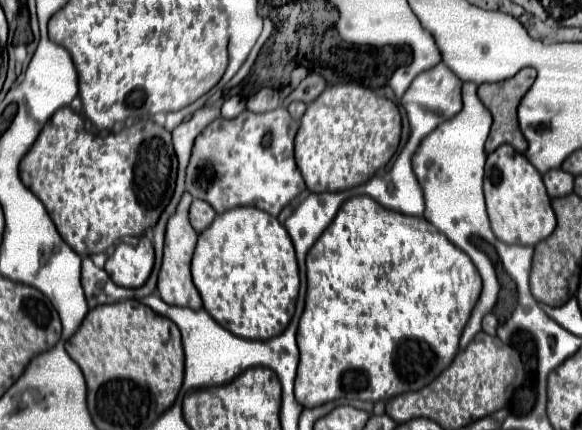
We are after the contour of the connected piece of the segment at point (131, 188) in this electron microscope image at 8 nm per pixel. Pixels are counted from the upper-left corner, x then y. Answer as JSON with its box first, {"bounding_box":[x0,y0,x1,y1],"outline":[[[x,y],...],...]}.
{"bounding_box":[19,107,177,255],"outline":[[[61,107],[53,113],[33,147],[19,163],[23,185],[41,199],[53,223],[59,225],[59,235],[79,255],[101,253],[115,239],[125,235],[139,235],[145,227],[155,225],[173,195],[175,173],[177,159],[171,147],[171,133],[155,125],[151,119],[143,119],[137,121],[137,125],[123,127],[119,133],[99,137],[85,129],[81,115],[71,107]]]}

